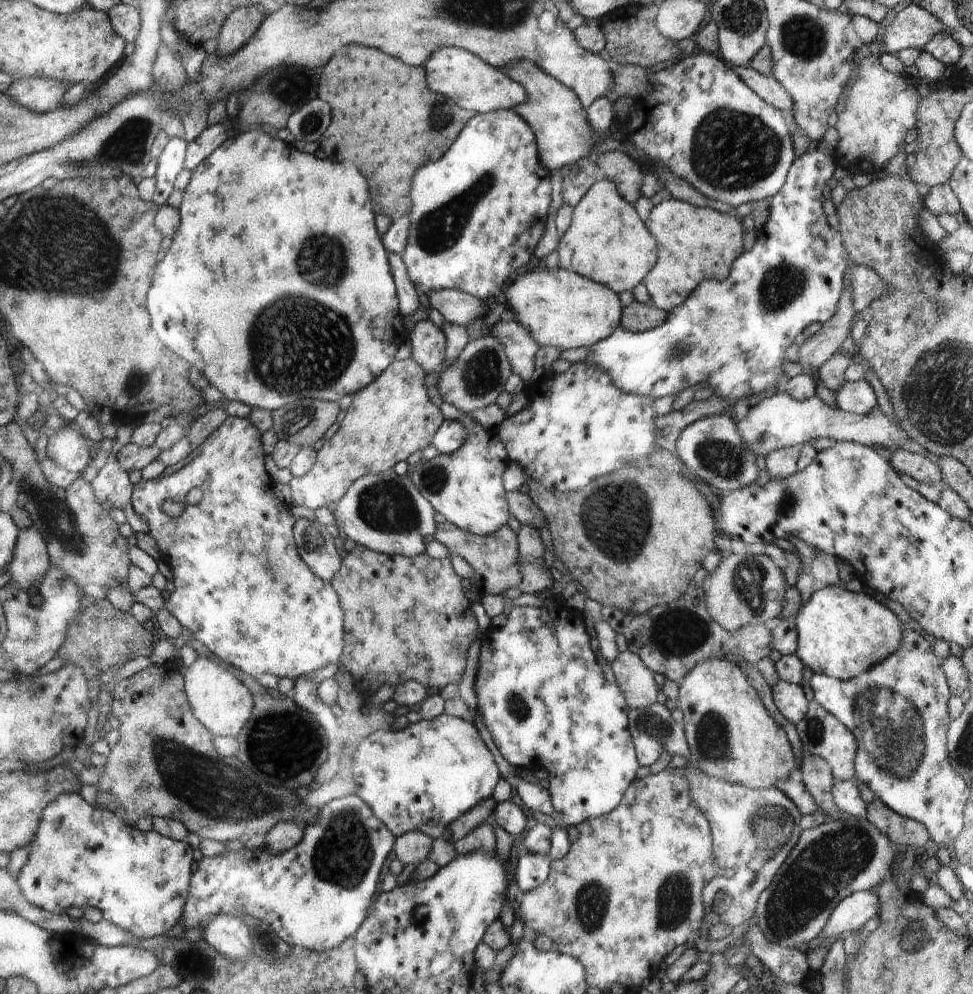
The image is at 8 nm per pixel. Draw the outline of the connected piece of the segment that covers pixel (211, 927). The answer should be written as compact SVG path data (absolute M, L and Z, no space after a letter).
M220 912L212 916L205 929L205 938L230 958L246 960L254 953L249 929L238 915Z

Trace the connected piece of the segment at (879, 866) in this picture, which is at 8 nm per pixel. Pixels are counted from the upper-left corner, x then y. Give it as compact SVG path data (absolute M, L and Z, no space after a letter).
M831 817L818 828L804 830L788 858L782 862L774 880L770 882L770 887L766 888L761 900L758 900L758 927L769 942L806 952L808 944L821 936L822 928L826 927L834 906L853 895L856 890L875 891L894 860L896 846L890 842L888 836L874 828L866 817Z

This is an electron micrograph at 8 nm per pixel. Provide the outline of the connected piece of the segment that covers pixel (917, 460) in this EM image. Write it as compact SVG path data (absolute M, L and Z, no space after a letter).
M897 449L891 453L890 462L894 464L894 468L898 468L898 472L911 476L918 482L937 486L945 485L940 466L931 462L928 457L902 449Z

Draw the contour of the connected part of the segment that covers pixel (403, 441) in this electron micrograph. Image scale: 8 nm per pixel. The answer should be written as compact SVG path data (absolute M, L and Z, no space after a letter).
M411 358L396 360L369 387L354 394L336 434L316 452L316 464L304 476L290 480L294 506L315 511L336 504L362 476L387 472L412 452L431 446L445 418L426 394L424 371Z

